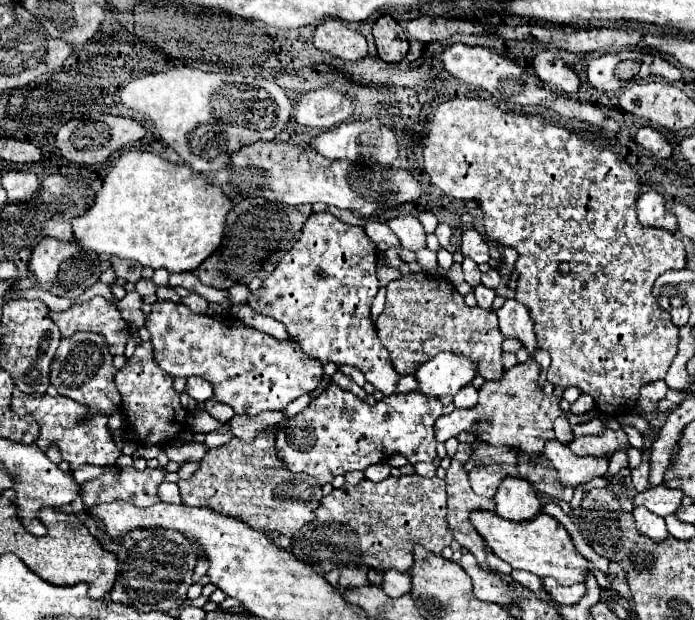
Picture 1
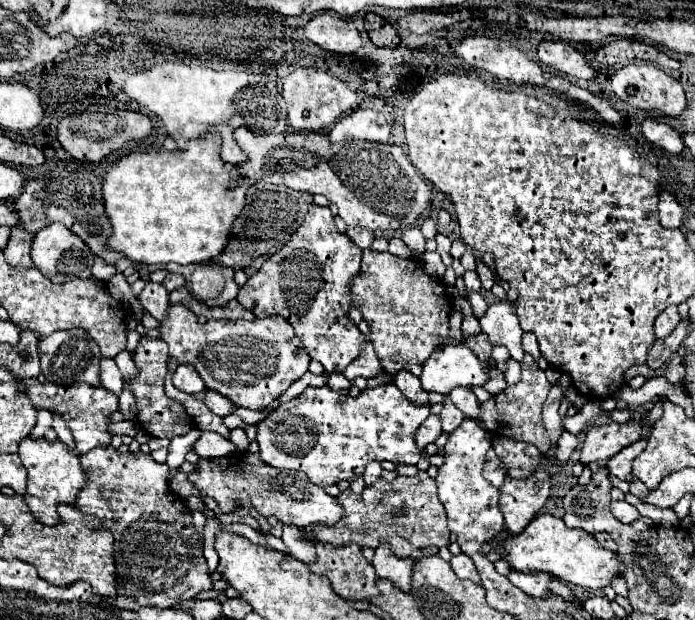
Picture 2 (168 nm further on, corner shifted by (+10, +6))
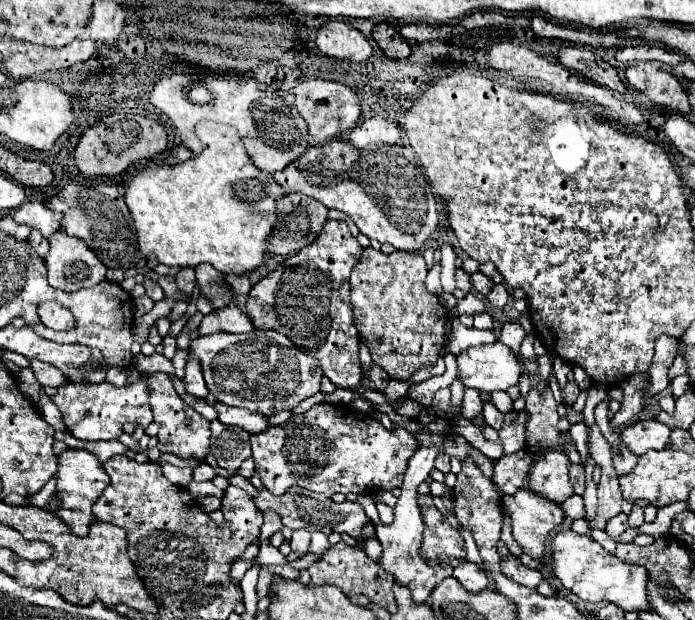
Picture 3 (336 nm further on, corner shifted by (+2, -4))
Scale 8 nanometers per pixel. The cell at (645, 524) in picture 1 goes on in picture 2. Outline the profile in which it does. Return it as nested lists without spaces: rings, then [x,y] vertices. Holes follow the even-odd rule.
[[[612,500],[610,510],[612,510],[612,514],[614,514],[622,524],[632,524],[634,520],[640,518],[638,510],[636,510],[632,504],[624,502],[624,500],[622,500],[622,502],[614,502],[614,500]]]

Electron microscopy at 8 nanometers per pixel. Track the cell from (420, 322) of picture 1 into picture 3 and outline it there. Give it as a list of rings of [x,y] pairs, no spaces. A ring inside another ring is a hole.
[[[372,246],[364,248],[362,258],[350,274],[354,324],[360,340],[368,346],[376,366],[386,370],[392,380],[408,380],[422,366],[438,360],[444,344],[448,312],[424,286],[428,268],[420,252],[382,254]]]

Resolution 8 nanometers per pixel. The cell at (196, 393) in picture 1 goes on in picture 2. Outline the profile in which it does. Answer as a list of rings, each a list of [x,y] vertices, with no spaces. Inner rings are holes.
[[[190,364],[178,366],[176,372],[174,372],[174,376],[172,376],[172,382],[174,382],[174,386],[176,386],[178,390],[190,392],[190,394],[198,394],[198,392],[206,390],[200,374],[198,374],[198,372],[194,370],[194,366],[190,366]]]

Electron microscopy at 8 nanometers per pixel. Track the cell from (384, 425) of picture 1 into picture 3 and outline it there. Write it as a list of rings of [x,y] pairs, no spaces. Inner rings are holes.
[[[316,404],[304,414],[294,414],[286,424],[272,426],[266,432],[252,434],[252,458],[256,472],[262,484],[272,494],[284,494],[292,486],[306,488],[316,494],[332,496],[336,492],[348,494],[374,494],[378,490],[394,490],[402,486],[402,476],[406,472],[408,460],[418,448],[418,440],[404,428],[396,426],[394,432],[388,432],[382,422],[374,420],[368,414],[356,414],[348,406],[334,404]]]

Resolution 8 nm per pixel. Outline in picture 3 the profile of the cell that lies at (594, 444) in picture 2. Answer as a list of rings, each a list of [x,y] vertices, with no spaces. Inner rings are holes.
[[[644,420],[644,422],[636,422],[632,426],[626,426],[620,430],[622,442],[638,456],[642,456],[648,450],[662,450],[666,446],[670,446],[670,432],[672,428],[668,428],[662,422],[656,420]]]

